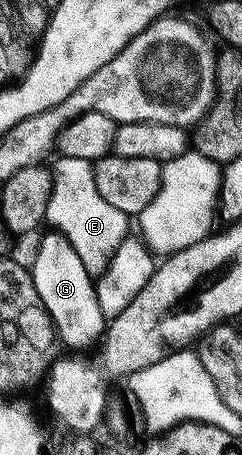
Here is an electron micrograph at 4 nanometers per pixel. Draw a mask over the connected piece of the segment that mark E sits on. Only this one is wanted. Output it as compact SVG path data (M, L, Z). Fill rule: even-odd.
M56 156L54 160L55 165L51 169L53 187L49 195L46 224L63 233L65 239L73 243L73 251L77 251L81 263L85 263L85 271L89 271L91 278L97 279L110 263L120 242L129 235L128 214L117 211L117 207L101 199L92 162L61 156Z

